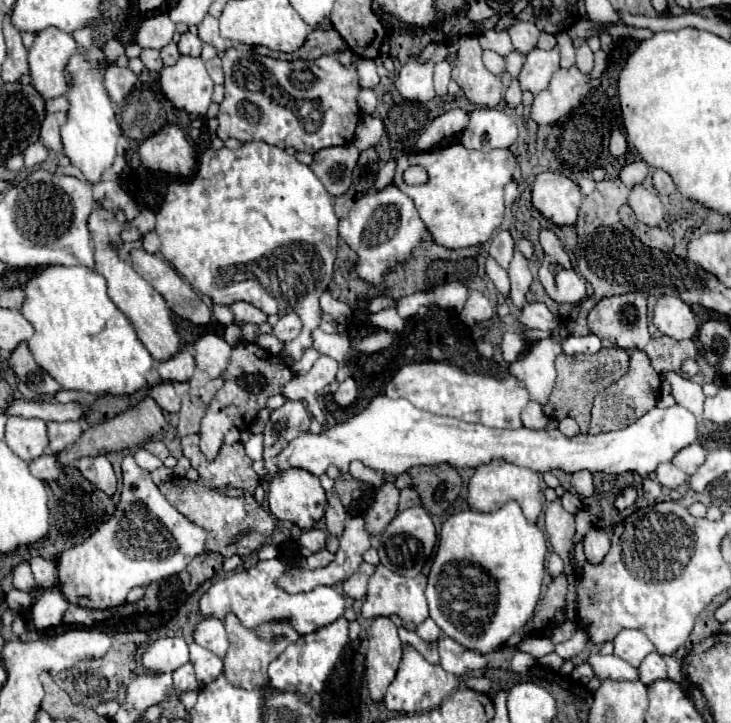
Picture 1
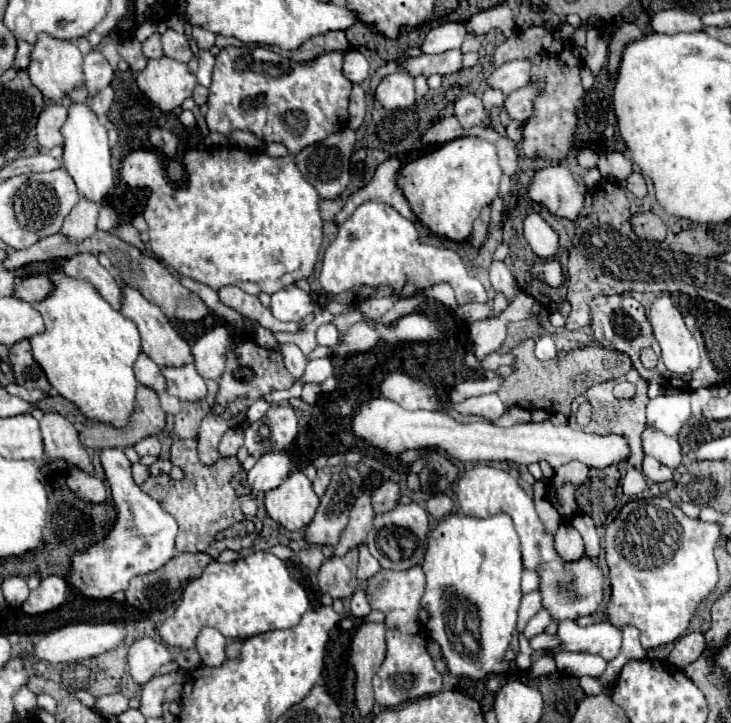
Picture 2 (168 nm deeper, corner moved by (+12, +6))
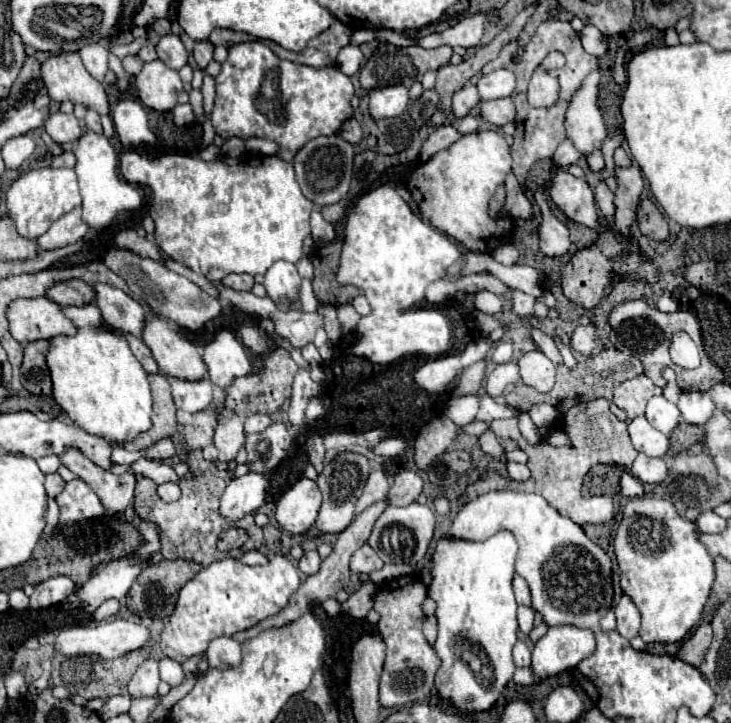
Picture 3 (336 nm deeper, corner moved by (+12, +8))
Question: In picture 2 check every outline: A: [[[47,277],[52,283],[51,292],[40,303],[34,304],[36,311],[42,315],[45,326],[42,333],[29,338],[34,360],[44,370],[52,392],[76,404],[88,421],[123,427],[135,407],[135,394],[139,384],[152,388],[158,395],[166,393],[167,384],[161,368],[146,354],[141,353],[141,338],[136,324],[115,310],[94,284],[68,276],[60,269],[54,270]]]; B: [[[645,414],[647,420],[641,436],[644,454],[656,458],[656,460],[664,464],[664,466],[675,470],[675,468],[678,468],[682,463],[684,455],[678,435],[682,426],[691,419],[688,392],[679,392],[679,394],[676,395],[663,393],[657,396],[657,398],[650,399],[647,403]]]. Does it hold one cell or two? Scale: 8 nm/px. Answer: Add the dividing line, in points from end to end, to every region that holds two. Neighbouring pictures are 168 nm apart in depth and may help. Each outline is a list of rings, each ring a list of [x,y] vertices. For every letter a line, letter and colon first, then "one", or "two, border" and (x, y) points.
A: two, border (140, 352), (132, 366), (134, 377), (139, 383)
B: two, border (645, 427), (650, 426), (667, 435), (677, 437)

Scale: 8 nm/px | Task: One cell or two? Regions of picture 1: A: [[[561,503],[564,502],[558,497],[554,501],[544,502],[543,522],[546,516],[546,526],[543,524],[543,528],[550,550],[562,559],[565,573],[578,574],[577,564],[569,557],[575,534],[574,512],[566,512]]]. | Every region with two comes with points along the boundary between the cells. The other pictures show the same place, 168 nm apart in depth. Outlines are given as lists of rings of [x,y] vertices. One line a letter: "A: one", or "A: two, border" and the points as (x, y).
A: one

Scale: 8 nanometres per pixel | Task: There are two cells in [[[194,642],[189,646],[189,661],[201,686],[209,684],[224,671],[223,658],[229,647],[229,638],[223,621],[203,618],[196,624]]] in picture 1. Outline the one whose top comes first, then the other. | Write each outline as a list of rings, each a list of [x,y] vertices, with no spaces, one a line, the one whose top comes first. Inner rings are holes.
[[[203,618],[196,624],[194,643],[210,650],[219,658],[225,658],[229,647],[229,638],[223,621],[218,618]]]
[[[194,642],[189,646],[189,661],[192,663],[196,679],[201,686],[216,680],[224,671],[222,658]]]

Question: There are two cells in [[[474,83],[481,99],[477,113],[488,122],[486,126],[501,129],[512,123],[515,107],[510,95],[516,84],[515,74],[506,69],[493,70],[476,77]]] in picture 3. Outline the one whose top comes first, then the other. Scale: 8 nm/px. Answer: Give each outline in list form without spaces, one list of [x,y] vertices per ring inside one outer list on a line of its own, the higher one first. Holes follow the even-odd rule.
[[[498,69],[479,75],[474,83],[481,101],[489,101],[510,97],[516,84],[516,78],[511,71]]]
[[[512,98],[480,101],[477,113],[488,122],[486,126],[501,129],[514,121],[515,107]]]

